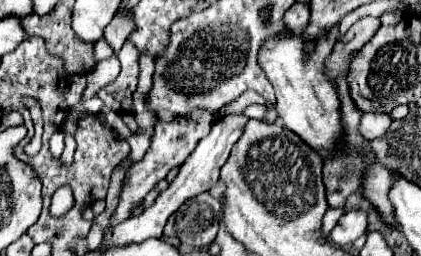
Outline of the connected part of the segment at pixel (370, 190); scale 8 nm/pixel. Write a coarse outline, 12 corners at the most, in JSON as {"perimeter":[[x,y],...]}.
{"perimeter":[[380,163],[366,171],[364,193],[388,225],[396,225],[388,201],[390,173]]}

